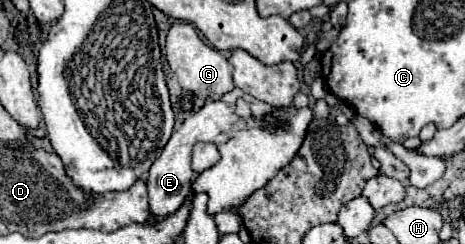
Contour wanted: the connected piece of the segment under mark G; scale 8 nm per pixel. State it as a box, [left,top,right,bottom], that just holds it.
[165,21,235,99]

